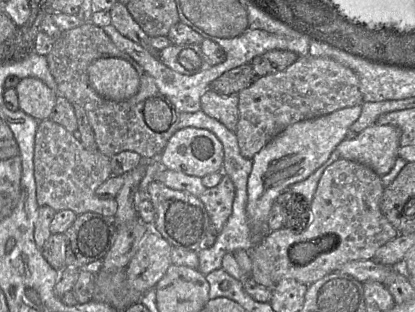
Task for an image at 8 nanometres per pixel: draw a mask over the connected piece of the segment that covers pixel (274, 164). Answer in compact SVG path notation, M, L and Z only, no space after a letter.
M356 105L293 123L253 156L247 181L246 214L254 234L254 245L268 233L266 223L277 197L289 186L309 177L328 159L336 146L348 136L348 129L360 113L361 106Z

